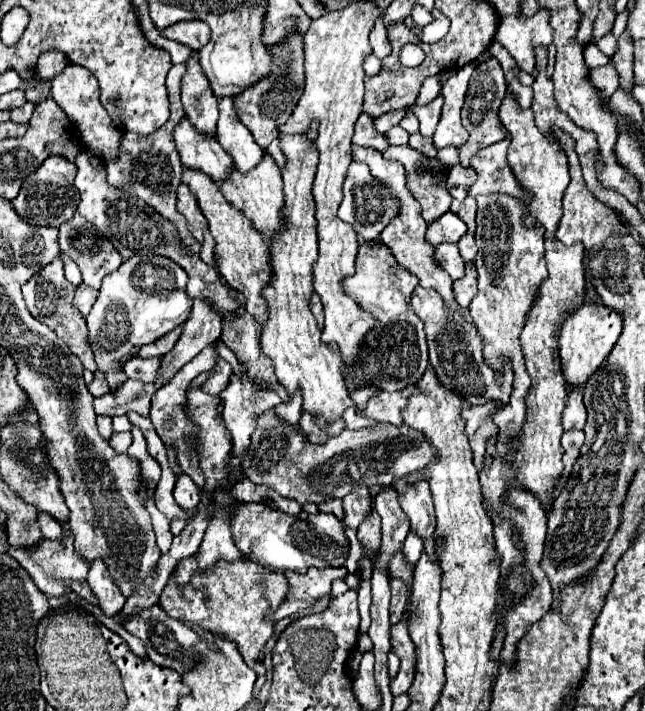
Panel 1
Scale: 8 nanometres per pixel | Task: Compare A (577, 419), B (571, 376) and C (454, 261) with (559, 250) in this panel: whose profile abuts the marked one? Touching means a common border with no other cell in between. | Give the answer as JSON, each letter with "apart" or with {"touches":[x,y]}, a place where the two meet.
{"A":{"touches":[563,412]},"B":{"touches":[558,347]},"C":"apart"}

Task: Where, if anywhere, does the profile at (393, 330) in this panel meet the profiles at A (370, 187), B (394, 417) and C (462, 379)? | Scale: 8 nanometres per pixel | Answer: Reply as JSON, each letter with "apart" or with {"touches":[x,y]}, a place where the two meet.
{"A":{"touches":[368,240]},"B":{"touches":[398,390]},"C":{"touches":[422,323]}}

